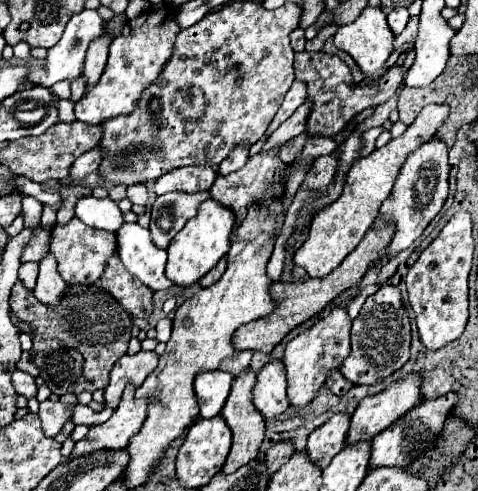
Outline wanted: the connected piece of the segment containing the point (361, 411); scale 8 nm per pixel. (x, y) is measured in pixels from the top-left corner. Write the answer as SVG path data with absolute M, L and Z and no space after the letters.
M410 373L410 375L394 381L384 391L380 391L376 395L370 395L370 397L364 397L360 401L360 405L356 407L354 415L352 415L352 423L350 423L350 429L348 429L346 443L356 443L360 439L372 439L382 429L390 427L406 411L410 411L412 407L416 407L420 401L422 401L422 393L420 393L420 375L418 373Z

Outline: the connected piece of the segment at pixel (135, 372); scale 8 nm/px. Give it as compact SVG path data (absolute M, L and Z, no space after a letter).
M140 351L136 355L124 355L110 371L110 383L104 389L106 405L116 407L120 403L126 383L142 385L144 379L156 369L158 355L154 351Z

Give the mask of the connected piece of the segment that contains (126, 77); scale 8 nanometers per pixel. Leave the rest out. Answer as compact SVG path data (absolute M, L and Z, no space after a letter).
M164 5L158 11L148 9L148 13L130 19L124 25L122 33L110 45L104 77L100 77L100 83L96 85L96 89L92 89L92 93L76 103L76 119L98 125L104 119L130 113L144 85L152 83L158 77L164 61L168 61L168 57L172 55L172 45L178 31L180 27L176 23L176 7L172 5Z

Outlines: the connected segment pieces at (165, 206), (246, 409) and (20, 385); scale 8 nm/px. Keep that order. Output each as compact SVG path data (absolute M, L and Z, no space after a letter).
M164 193L160 195L152 205L152 221L150 221L150 233L152 241L160 245L162 249L168 247L172 237L186 225L190 217L198 213L200 203L210 199L210 193Z
M246 369L244 373L240 373L238 377L234 377L232 381L232 391L222 407L222 415L234 435L232 439L232 449L230 449L230 455L224 463L224 469L222 473L232 473L236 471L240 465L246 465L250 459L254 459L258 455L258 447L264 439L264 429L266 429L266 423L264 423L264 417L260 415L258 409L254 409L252 405L252 389L256 385L256 373L252 369Z
M16 369L16 371L12 373L12 385L14 385L14 389L16 389L18 395L24 395L26 399L36 397L38 387L36 387L36 381L34 381L32 375L28 375L28 373Z

